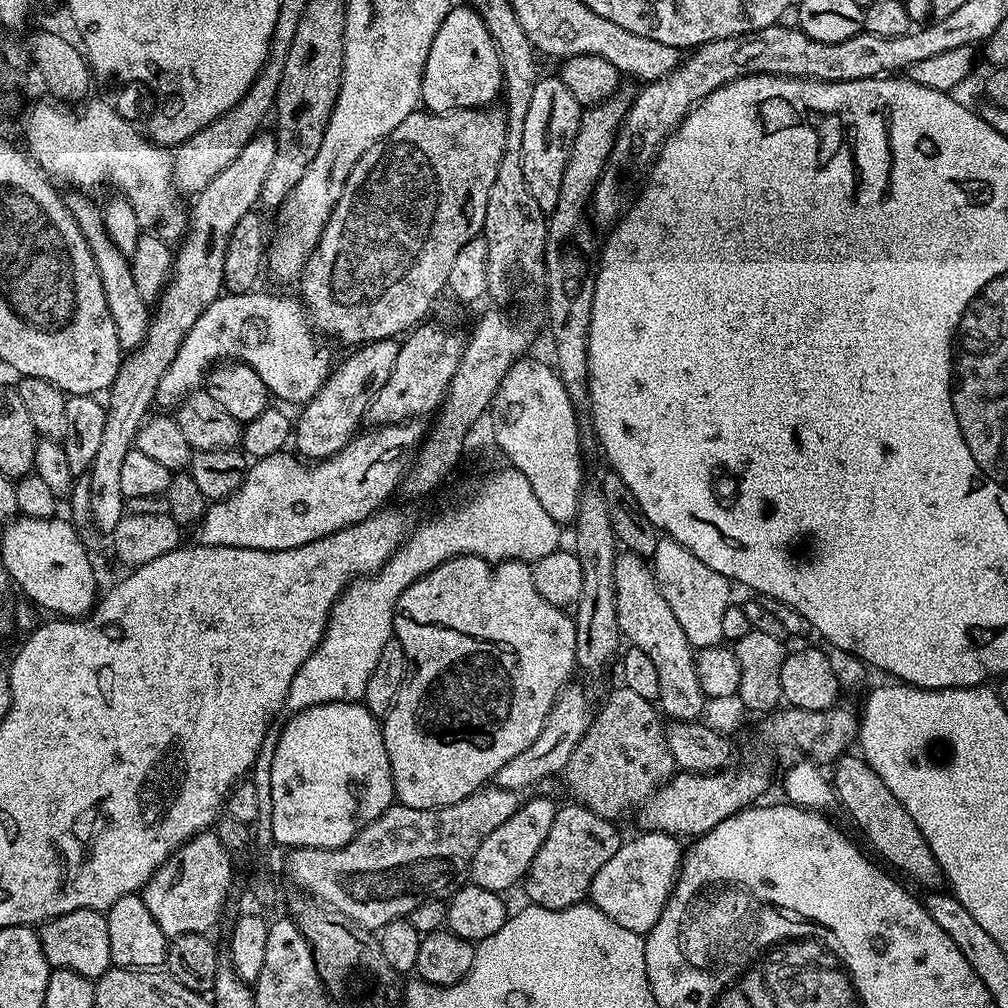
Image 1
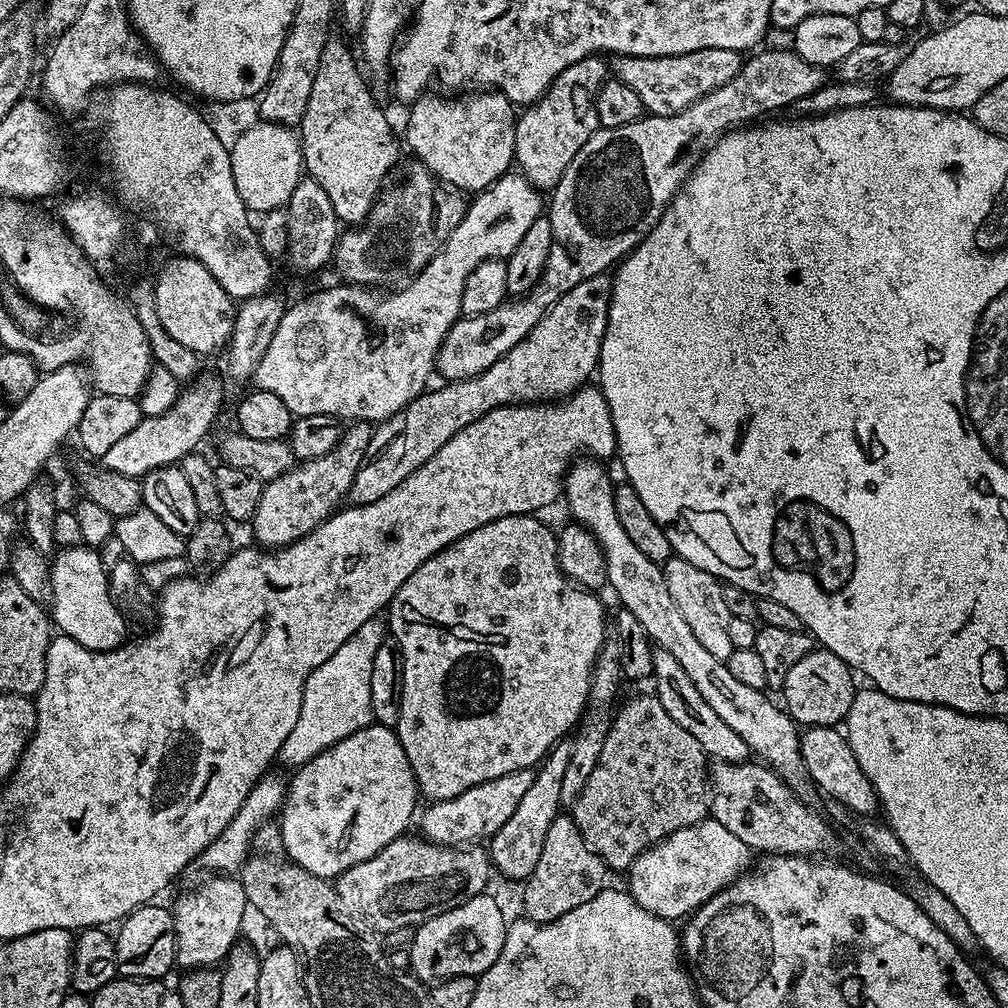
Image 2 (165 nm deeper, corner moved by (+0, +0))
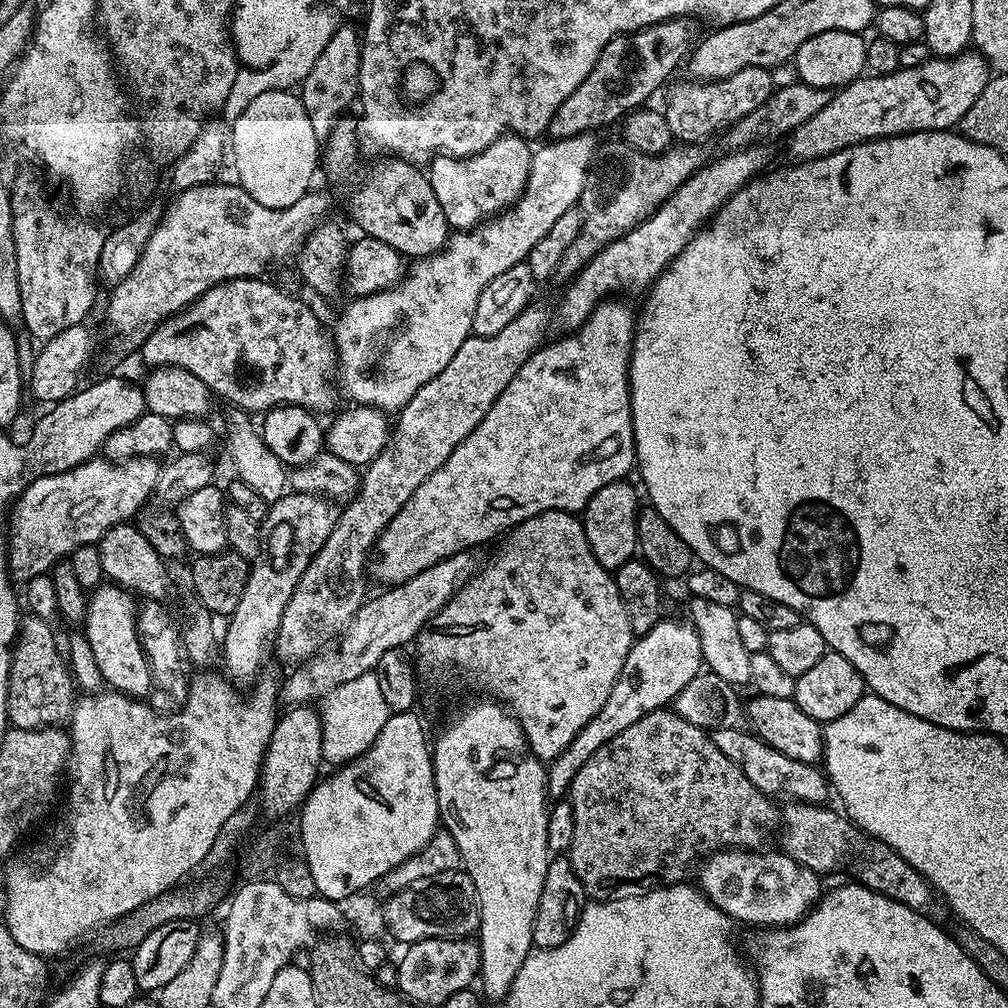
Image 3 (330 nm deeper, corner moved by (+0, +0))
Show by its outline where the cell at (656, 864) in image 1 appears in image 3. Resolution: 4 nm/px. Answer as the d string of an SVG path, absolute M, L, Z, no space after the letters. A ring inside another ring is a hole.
M725 849L715 852L701 863L698 887L708 900L737 923L760 924L764 928L789 927L811 911L824 892L819 873L797 864L783 852L761 852L747 849Z

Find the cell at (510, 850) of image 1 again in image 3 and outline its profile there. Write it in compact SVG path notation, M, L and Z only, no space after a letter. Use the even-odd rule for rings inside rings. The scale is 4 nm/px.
M662 618L654 630L633 643L630 654L626 654L626 662L622 662L618 682L614 682L614 690L610 690L610 698L606 698L606 706L602 706L602 710L598 710L598 714L594 714L594 718L582 726L574 742L570 742L570 746L566 746L566 750L562 750L562 754L547 765L549 797L563 797L572 784L574 774L582 770L582 766L607 740L622 734L626 726L634 726L638 718L673 703L682 688L701 673L704 655L698 634L691 623L681 620Z

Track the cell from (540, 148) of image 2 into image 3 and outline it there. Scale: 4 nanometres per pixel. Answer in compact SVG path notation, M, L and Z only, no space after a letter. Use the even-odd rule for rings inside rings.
M687 19L667 20L662 24L655 24L649 28L613 38L602 50L598 62L594 62L594 70L590 70L590 74L586 74L582 86L578 86L578 90L574 90L574 94L570 94L570 98L566 98L566 102L562 102L562 106L558 106L548 127L547 135L552 140L565 140L571 136L592 134L597 131L595 128L604 128L607 124L614 123L616 119L617 123L625 114L647 105L651 101L648 99L663 86L664 79L679 64L681 67L682 61L691 53L694 47L691 26L693 27Z

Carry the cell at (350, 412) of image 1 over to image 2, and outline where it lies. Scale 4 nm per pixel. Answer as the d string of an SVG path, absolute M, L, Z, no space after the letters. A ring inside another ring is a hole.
M352 422L340 433L338 446L322 458L301 460L291 470L278 478L267 481L258 502L258 510L251 518L250 527L256 535L255 543L265 549L284 548L295 540L301 540L310 530L328 519L345 503L354 474L366 458L374 428L368 422Z

